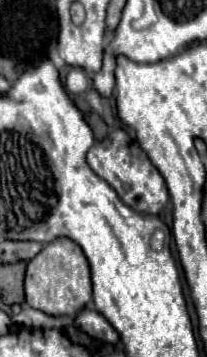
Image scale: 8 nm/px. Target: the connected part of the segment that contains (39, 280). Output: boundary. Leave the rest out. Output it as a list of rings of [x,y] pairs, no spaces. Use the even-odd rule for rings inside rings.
[[[69,238],[49,242],[29,264],[25,274],[25,300],[49,316],[75,316],[91,300],[91,274],[83,250]]]

